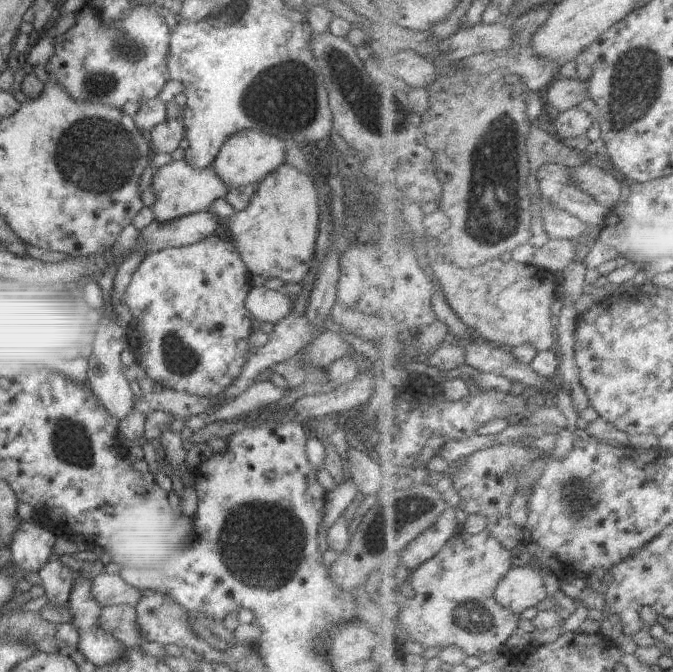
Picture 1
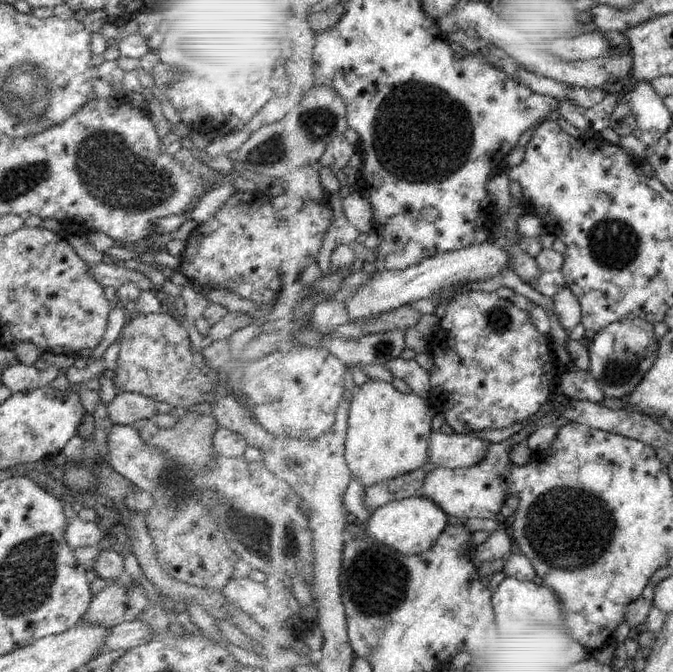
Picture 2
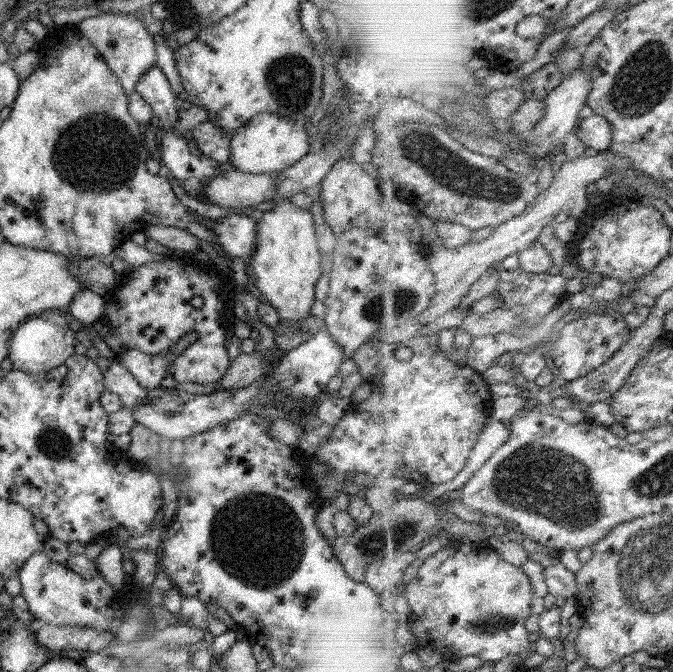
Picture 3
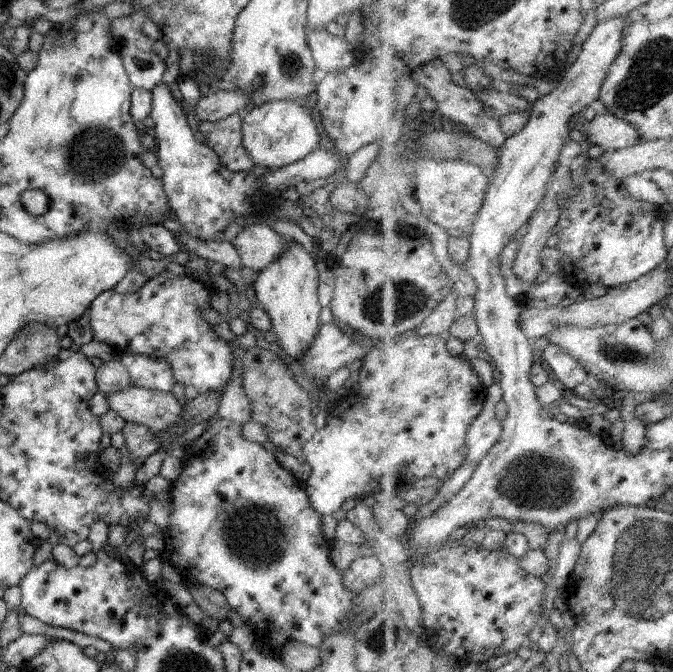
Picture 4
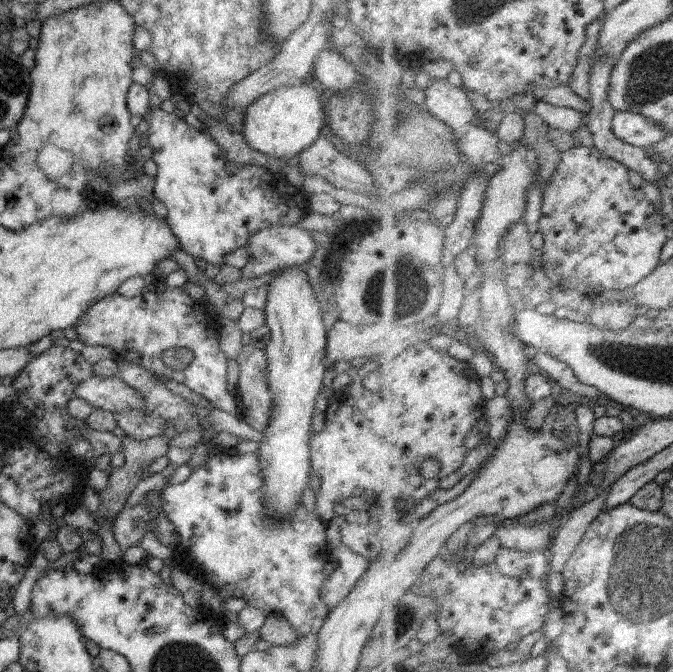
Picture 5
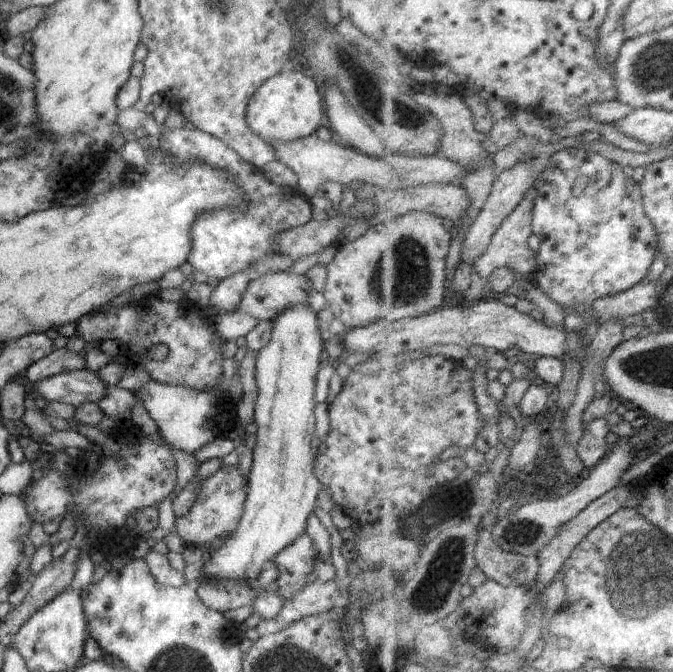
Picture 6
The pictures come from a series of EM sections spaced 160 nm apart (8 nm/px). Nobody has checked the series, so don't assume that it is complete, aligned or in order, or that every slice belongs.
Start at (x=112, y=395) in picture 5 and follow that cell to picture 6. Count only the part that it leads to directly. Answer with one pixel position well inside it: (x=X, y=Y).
(x=74, y=387)

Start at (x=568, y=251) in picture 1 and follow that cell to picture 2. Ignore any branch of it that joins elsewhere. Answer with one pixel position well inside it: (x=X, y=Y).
(x=126, y=407)

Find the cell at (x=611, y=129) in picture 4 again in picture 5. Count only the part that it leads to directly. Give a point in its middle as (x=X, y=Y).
(x=629, y=127)

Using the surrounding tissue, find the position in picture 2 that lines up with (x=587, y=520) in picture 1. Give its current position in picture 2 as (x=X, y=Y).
(x=94, y=141)

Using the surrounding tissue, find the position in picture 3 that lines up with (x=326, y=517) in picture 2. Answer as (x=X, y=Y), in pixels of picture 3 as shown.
(x=339, y=155)

